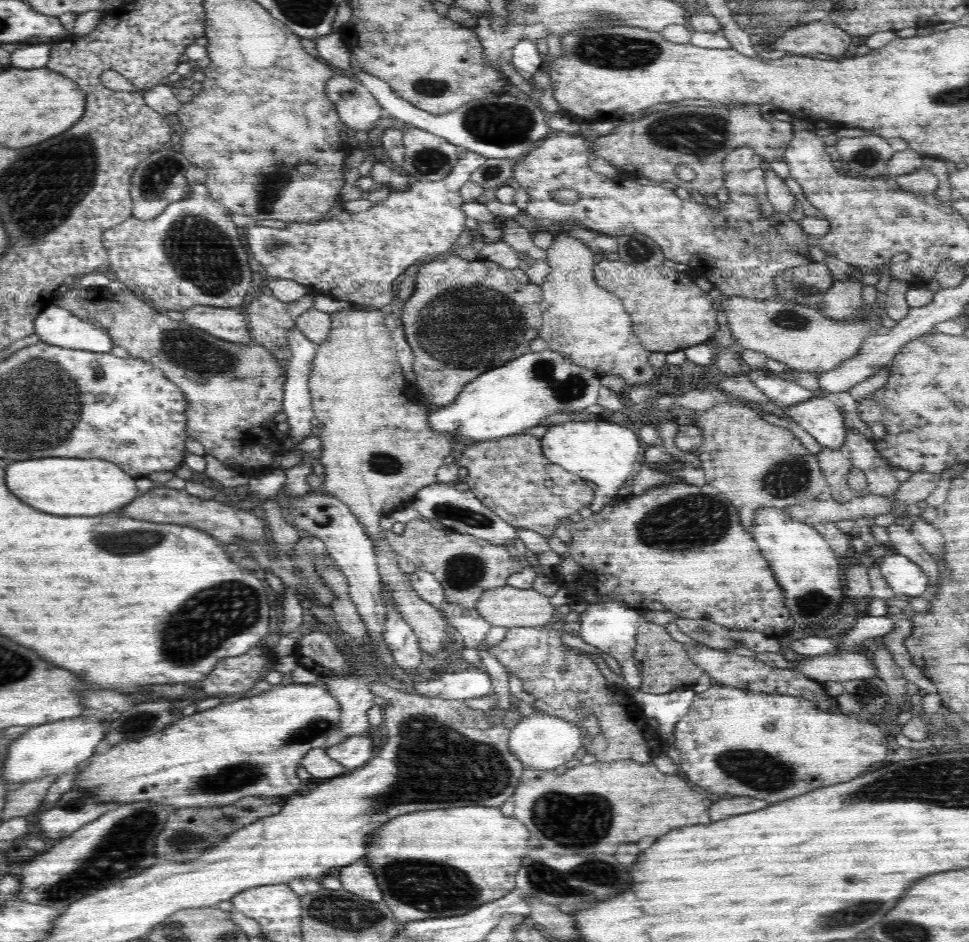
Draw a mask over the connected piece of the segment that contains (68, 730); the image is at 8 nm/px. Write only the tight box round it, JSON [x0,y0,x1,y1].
[1,712,108,785]

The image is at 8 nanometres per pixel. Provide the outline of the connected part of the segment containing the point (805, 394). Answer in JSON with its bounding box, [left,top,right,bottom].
[748,368,817,407]

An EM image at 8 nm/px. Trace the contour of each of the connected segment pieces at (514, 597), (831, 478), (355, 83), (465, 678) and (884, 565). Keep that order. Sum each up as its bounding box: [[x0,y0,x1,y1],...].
[[476,584,555,629],[817,447,857,504],[328,75,390,133],[412,666,494,700],[878,552,928,597]]

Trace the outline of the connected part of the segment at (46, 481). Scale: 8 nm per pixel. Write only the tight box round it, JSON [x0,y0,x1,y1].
[6,458,140,516]

